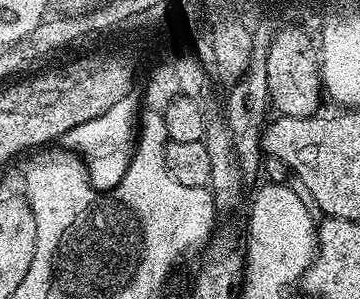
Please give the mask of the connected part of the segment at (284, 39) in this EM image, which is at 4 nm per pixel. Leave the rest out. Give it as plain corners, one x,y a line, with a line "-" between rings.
297,26
281,30
267,47
267,88
272,109
281,116
312,118
318,113
323,98
321,58
318,47
311,39
310,31

